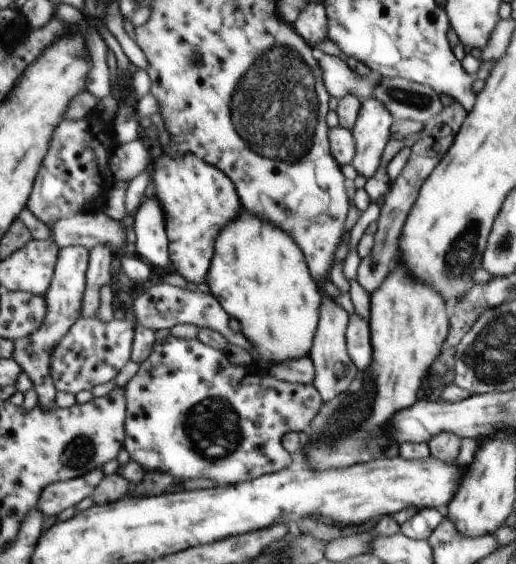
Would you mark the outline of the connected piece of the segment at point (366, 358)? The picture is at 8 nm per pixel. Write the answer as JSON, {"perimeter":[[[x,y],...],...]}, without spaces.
{"perimeter":[[[356,313],[349,322],[348,351],[359,372],[369,369],[372,358],[369,323]]]}

